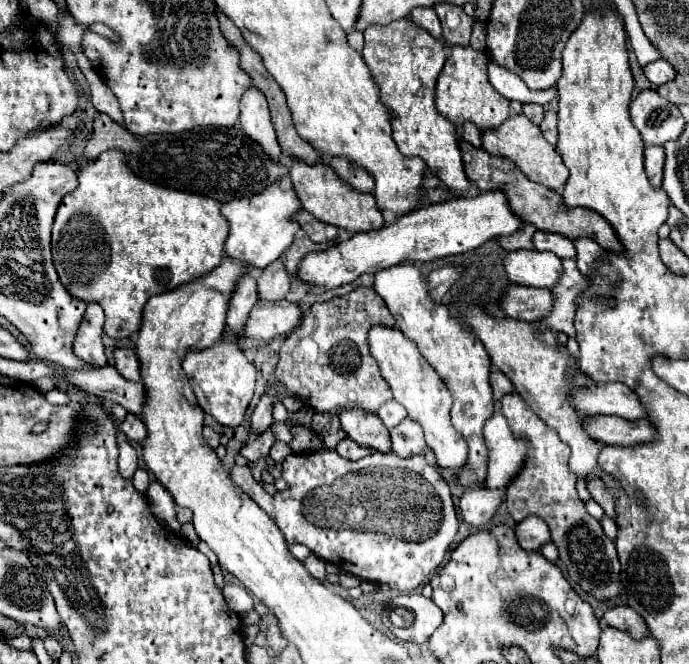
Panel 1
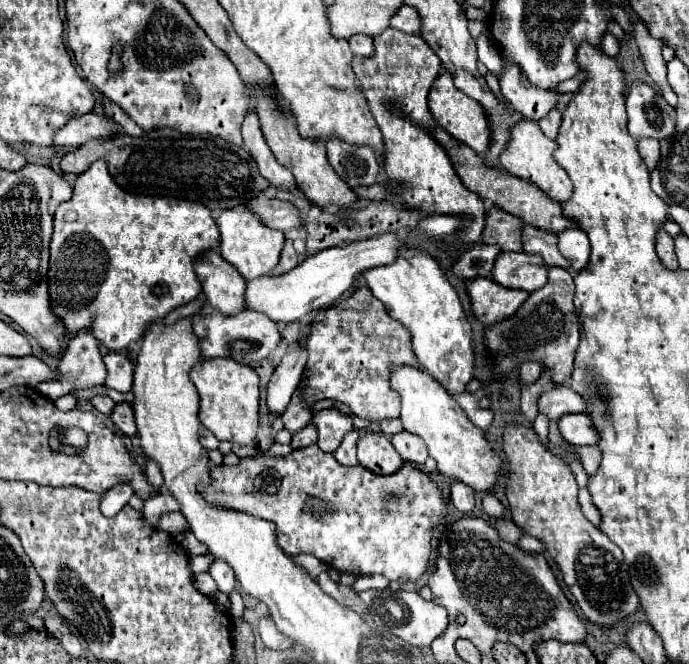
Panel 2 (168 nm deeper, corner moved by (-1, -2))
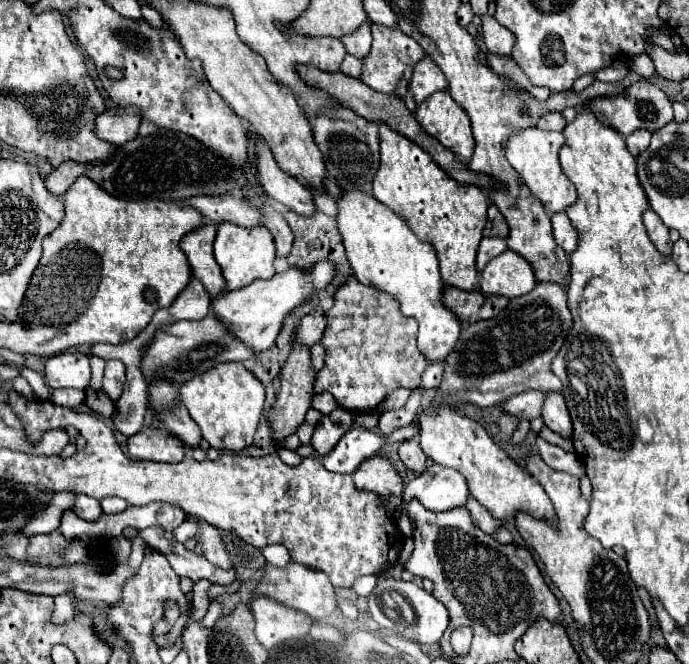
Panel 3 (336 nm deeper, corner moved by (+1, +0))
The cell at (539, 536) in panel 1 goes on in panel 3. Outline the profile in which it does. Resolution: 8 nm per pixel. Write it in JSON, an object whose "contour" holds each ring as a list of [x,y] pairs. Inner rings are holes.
{"contour":[[[469,496],[467,498],[467,502],[465,502],[465,508],[471,512],[471,520],[473,520],[473,524],[477,524],[477,528],[481,528],[483,532],[487,532],[487,534],[493,534],[501,524],[499,524],[499,520],[495,520],[495,518],[491,518],[491,514],[473,498],[473,496]]]}

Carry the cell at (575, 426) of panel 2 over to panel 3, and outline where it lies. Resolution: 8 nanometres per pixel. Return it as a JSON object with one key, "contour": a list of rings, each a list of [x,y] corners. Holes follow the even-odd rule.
{"contour":[[[549,392],[545,396],[541,418],[543,418],[545,426],[551,428],[553,432],[561,434],[563,438],[571,436],[571,418],[569,418],[565,398],[561,392]]]}

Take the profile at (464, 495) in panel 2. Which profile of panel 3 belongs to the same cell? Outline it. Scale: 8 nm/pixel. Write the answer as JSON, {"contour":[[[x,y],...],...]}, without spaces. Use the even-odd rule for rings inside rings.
{"contour":[[[433,464],[425,468],[413,480],[409,480],[403,492],[402,512],[397,521],[399,531],[404,537],[412,538],[412,525],[408,523],[408,516],[405,510],[406,504],[411,496],[417,496],[421,504],[427,510],[453,510],[465,504],[469,492],[465,478],[451,468]],[[421,476],[421,478],[419,478]]]}

